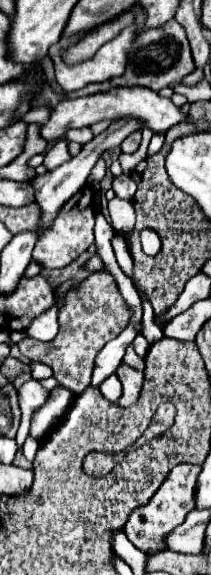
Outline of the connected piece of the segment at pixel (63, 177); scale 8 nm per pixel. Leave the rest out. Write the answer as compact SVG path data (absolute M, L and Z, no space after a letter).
M120 119L120 121L112 123L104 133L100 133L98 137L94 137L90 143L86 143L86 145L82 147L82 151L80 151L76 157L72 157L68 163L56 167L54 171L48 171L46 175L40 175L40 177L36 177L36 179L32 181L34 191L36 191L36 203L38 203L40 209L42 209L42 225L48 227L48 225L52 223L52 219L56 217L56 211L58 211L74 193L78 193L78 191L86 185L86 179L88 179L90 169L94 167L96 159L98 159L104 151L108 151L108 149L112 149L112 147L118 147L118 145L122 143L122 139L126 139L126 137L128 137L132 131L136 131L136 129L142 129L140 123L136 123L136 119Z

